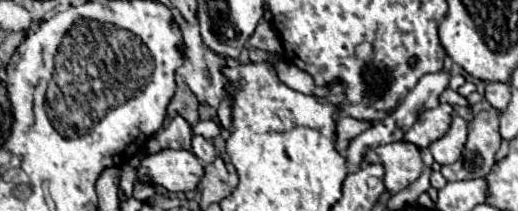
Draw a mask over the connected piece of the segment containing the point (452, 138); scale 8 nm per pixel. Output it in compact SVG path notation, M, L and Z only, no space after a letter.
M453 116L453 122L451 122L451 128L449 132L435 140L429 150L435 158L435 162L439 164L453 164L457 162L457 158L461 158L461 150L467 142L467 122L459 116Z

